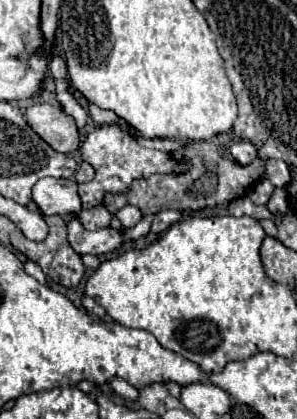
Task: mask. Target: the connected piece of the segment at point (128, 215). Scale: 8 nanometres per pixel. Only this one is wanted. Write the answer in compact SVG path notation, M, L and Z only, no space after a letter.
M125 205L125 207L117 213L117 217L119 217L119 221L123 223L123 227L135 227L135 225L143 219L143 213L141 213L137 207L133 207L133 205Z

